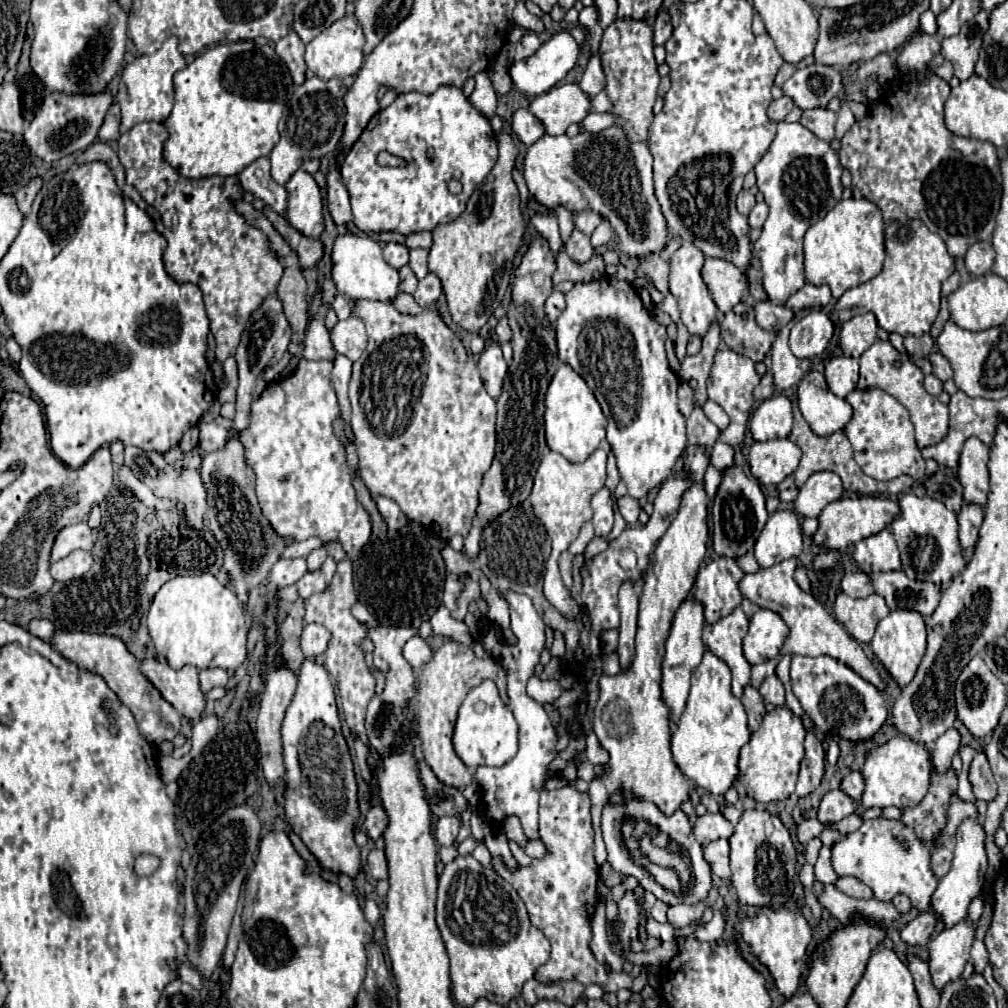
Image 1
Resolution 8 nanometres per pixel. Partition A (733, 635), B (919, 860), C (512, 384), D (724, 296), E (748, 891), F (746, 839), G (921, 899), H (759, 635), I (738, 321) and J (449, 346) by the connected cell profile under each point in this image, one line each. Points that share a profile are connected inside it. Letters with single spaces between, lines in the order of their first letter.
A
B G
C
D
E F
H
I
J

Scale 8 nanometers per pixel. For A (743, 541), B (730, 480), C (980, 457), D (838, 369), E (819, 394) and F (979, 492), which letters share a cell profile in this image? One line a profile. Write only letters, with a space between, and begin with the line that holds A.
A B
C F
D
E

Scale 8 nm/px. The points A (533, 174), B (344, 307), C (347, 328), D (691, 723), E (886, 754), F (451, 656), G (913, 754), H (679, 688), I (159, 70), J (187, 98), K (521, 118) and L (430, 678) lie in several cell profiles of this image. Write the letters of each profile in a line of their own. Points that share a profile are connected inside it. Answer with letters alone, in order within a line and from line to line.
A
B
C
D
E G
F L
H
I
J
K

